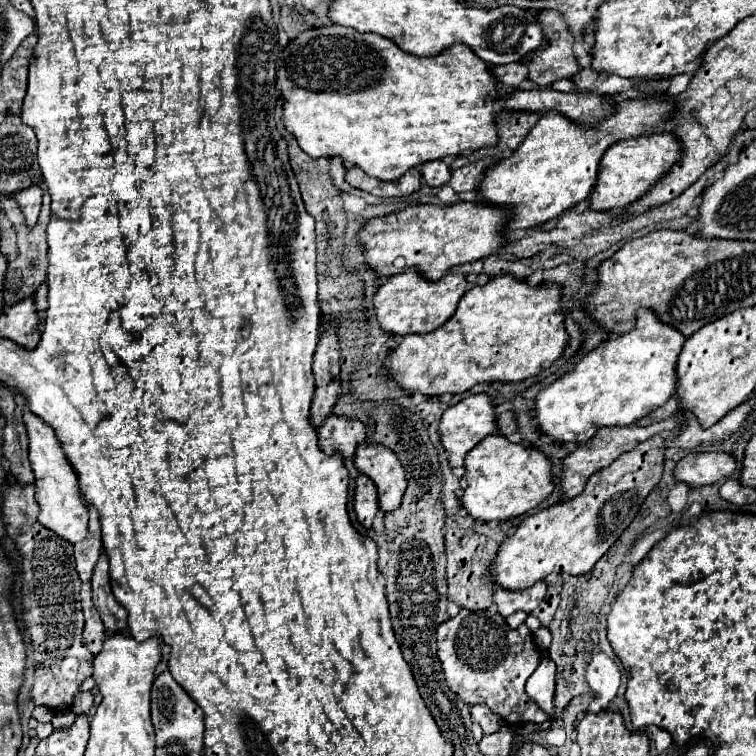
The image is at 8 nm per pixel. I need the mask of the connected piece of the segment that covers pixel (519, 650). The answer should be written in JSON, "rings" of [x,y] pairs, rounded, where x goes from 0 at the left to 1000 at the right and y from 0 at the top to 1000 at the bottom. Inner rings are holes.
{"rings":[[[608,807],[606,815],[590,820],[579,833],[579,870],[585,876],[585,886],[590,894],[590,905],[598,915],[603,915],[616,931],[640,931],[651,942],[661,944],[675,960],[685,960],[693,955],[709,955],[717,958],[725,952],[725,944],[696,918],[693,905],[704,894],[704,889],[714,878],[714,857],[709,854],[706,839],[698,833],[696,825],[677,833],[669,820],[661,812],[646,812],[643,807]]]}

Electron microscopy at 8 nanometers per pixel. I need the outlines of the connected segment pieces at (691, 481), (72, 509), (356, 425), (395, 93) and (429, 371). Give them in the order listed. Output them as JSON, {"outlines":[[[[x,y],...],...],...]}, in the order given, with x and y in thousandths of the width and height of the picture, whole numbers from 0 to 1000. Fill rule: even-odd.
{"outlines":[[[[913,598],[892,619],[892,632],[910,643],[947,640],[974,622],[974,608],[960,598]]],[[[32,540],[32,561],[37,569],[37,579],[40,579],[40,614],[42,614],[42,622],[48,630],[48,638],[45,638],[48,659],[53,664],[50,690],[58,698],[77,706],[79,712],[90,714],[93,720],[101,720],[101,717],[111,714],[114,704],[116,704],[116,672],[106,653],[103,630],[101,630],[95,614],[90,611],[71,569],[63,566],[58,556],[53,556],[37,540]]],[[[437,548],[421,566],[421,579],[423,593],[434,603],[450,598],[455,606],[463,606],[468,603],[471,590],[484,582],[484,569],[476,556]]],[[[447,32],[439,34],[429,34],[429,37],[413,37],[405,40],[399,45],[394,45],[392,53],[386,53],[378,66],[373,69],[370,79],[365,82],[365,101],[368,101],[368,116],[376,127],[376,167],[384,177],[392,180],[397,196],[413,206],[413,209],[423,209],[423,206],[447,206],[452,209],[452,214],[466,222],[474,220],[479,222],[487,233],[511,238],[511,241],[524,241],[529,233],[534,233],[540,225],[558,220],[561,214],[569,212],[585,212],[590,206],[608,206],[614,201],[624,201],[624,198],[635,198],[643,193],[653,193],[659,190],[659,169],[656,169],[656,156],[648,148],[648,143],[656,135],[659,119],[656,119],[656,103],[651,103],[651,93],[646,85],[640,85],[635,77],[630,77],[630,71],[614,61],[614,58],[601,58],[598,63],[587,66],[585,71],[579,71],[577,77],[553,77],[548,71],[540,71],[534,66],[529,66],[519,53],[508,50],[508,48],[497,48],[497,45],[479,45],[474,40],[466,37],[455,37]]],[[[677,362],[648,368],[640,378],[627,378],[611,392],[601,418],[587,431],[566,442],[534,444],[529,458],[513,471],[511,487],[534,516],[558,519],[563,524],[611,521],[635,505],[688,505],[709,497],[728,487],[746,468],[754,452],[754,444],[746,434],[741,394],[741,376],[698,378],[693,370],[683,370]]]]}

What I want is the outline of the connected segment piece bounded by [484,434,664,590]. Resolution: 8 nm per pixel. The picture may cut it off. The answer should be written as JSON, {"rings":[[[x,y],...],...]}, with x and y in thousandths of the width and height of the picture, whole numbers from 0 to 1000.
{"rings":[[[870,574],[868,579],[862,579],[862,582],[841,590],[839,595],[823,601],[804,619],[788,624],[778,635],[772,651],[765,653],[762,659],[738,664],[728,672],[720,672],[720,675],[712,675],[709,680],[701,680],[696,688],[688,690],[683,704],[661,720],[659,733],[653,735],[651,746],[646,749],[646,754],[640,759],[640,770],[656,772],[659,778],[667,778],[667,780],[693,780],[693,778],[706,775],[712,767],[720,767],[728,757],[759,759],[759,762],[780,757],[786,751],[786,746],[802,733],[802,728],[831,698],[831,693],[841,683],[844,672],[849,669],[852,659],[873,638],[876,611],[878,611],[878,574]]]}

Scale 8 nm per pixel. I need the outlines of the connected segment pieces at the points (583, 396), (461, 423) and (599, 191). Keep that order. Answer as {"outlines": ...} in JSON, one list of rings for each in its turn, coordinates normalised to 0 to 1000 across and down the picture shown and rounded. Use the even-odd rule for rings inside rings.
{"outlines":[[[[847,410],[839,437],[799,450],[759,489],[714,516],[706,540],[714,566],[733,582],[770,587],[796,563],[844,558],[894,521],[894,479],[905,452],[907,444],[878,431],[862,410]]],[[[627,521],[619,524],[614,529],[608,529],[606,534],[590,540],[590,545],[585,548],[582,556],[582,579],[585,579],[585,590],[593,598],[593,608],[595,616],[614,616],[614,603],[646,574],[656,571],[656,545],[653,545],[653,534],[648,529],[646,521]]],[[[886,175],[847,180],[836,185],[823,185],[807,193],[794,214],[791,241],[780,259],[783,278],[828,278],[833,270],[844,267],[902,206],[899,188]]]]}

